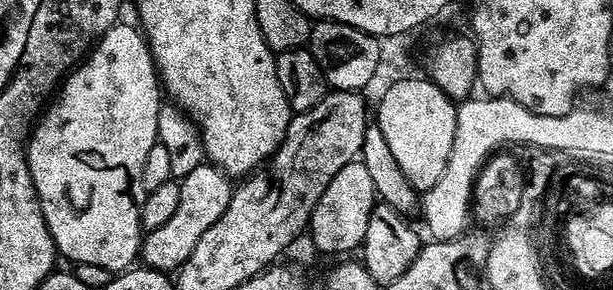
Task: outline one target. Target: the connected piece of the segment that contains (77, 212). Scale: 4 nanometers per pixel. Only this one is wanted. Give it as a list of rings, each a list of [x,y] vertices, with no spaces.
[[[119,21],[109,27],[81,64],[62,80],[26,144],[26,163],[57,254],[71,259],[71,264],[100,265],[112,273],[127,270],[140,255],[144,232],[138,221],[140,203],[134,200],[134,187],[136,191],[148,149],[158,142],[158,112],[164,106],[164,91],[150,46],[131,23]]]

